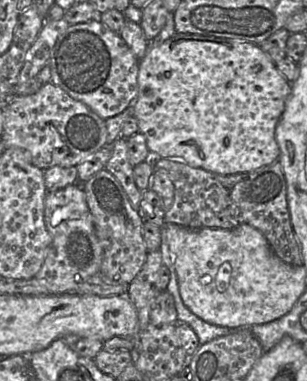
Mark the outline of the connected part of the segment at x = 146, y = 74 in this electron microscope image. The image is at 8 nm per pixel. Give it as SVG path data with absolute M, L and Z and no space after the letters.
M175 33L170 39L158 44L149 44L145 56L139 61L138 94L132 101L132 115L137 119L139 132L147 142L147 147L154 157L164 159L182 159L194 168L231 175L249 173L279 161L280 149L275 138L276 126L284 112L291 93L291 83L278 71L275 63L262 51L259 45L244 40L218 38L215 36Z

